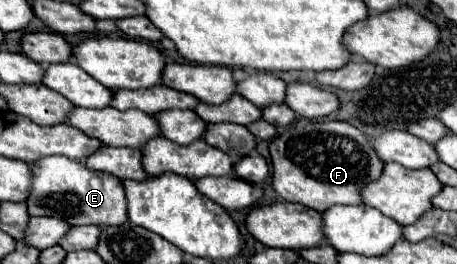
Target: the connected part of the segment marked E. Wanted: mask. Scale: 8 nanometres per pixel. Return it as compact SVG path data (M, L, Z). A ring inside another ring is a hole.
M48 156L32 164L34 182L28 196L30 216L56 216L72 226L96 224L96 226L120 226L128 220L128 200L122 180L114 174L88 170L82 162L66 156Z

